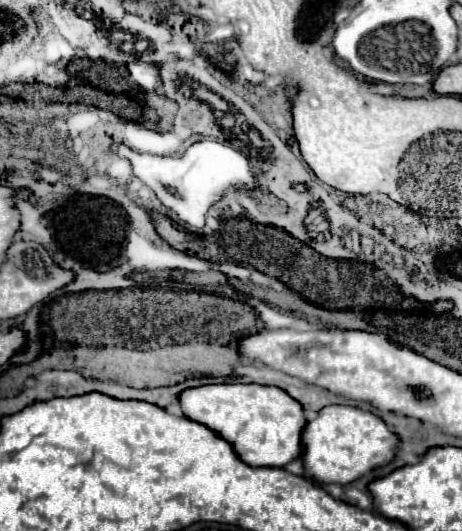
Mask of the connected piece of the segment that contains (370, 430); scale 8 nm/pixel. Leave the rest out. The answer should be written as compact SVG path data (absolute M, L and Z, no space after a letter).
M330 405L322 407L318 417L304 425L300 443L300 461L306 477L312 477L318 483L346 485L370 469L390 463L394 459L398 437L390 433L386 423L370 411L346 405Z

